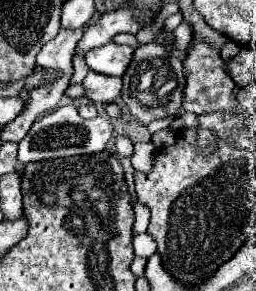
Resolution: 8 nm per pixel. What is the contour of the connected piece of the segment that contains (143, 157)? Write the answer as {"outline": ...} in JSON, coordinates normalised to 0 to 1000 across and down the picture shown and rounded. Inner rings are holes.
{"outline":[[[520,488],[520,536],[512,536],[512,564],[527,584],[543,591],[582,591],[605,550],[605,502],[598,495],[543,495]]]}

